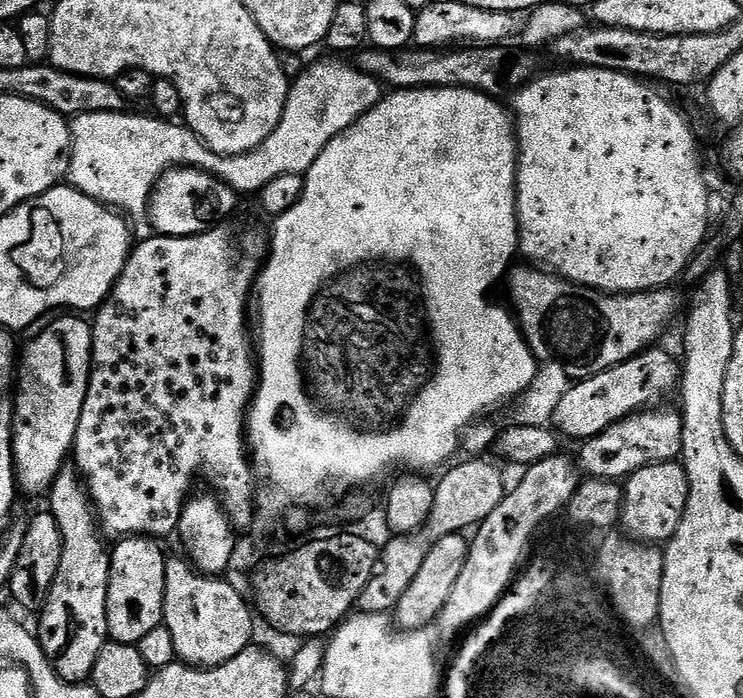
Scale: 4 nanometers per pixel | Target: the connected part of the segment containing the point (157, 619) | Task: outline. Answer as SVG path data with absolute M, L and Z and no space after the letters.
M129 536L111 549L112 565L106 594L106 622L109 637L118 644L139 645L150 630L164 623L164 591L166 590L166 552L155 539Z

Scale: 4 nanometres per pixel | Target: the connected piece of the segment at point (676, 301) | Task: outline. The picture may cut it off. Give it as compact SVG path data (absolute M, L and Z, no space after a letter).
M519 266L513 267L511 271L507 273L506 285L508 284L508 296L512 299L510 303L511 311L516 317L516 322L520 326L520 331L523 332L525 340L528 342L528 348L535 354L537 361L541 365L544 364L557 364L566 375L569 376L569 381L575 382L578 380L589 380L594 374L602 374L602 370L610 370L614 366L618 366L622 362L626 362L630 358L634 358L639 352L645 352L650 347L653 347L657 343L656 340L664 332L664 327L675 318L676 315L681 315L682 304L680 308L680 296L676 292L671 292L671 287L661 287L655 291L647 292L632 292L628 295L617 295L614 292L601 292L596 291L593 288L584 287L580 284L572 283L569 280L564 279L563 276L557 276L548 270L541 270L536 266L524 266L528 268L519 268Z

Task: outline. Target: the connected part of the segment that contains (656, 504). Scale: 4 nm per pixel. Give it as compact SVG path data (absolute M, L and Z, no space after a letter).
M669 462L651 464L627 477L624 489L624 505L620 511L623 531L637 542L647 542L653 546L671 540L684 517L688 501L688 476L683 463Z

